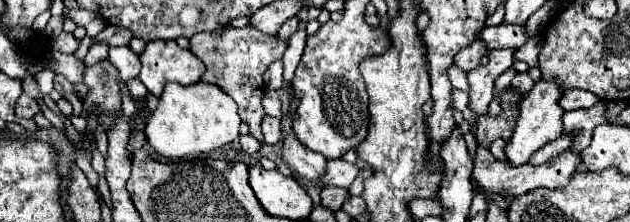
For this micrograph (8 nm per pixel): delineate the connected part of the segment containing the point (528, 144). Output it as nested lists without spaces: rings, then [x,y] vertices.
[[[539,78],[535,82],[531,92],[525,96],[525,100],[519,106],[517,126],[513,130],[513,138],[507,142],[507,148],[505,148],[509,164],[513,164],[513,166],[525,164],[535,150],[539,150],[541,146],[545,146],[547,142],[559,138],[563,134],[563,120],[561,118],[563,118],[565,110],[559,106],[563,92],[565,92],[565,88],[561,86],[561,82],[553,82],[553,80],[545,80],[545,78]]]

